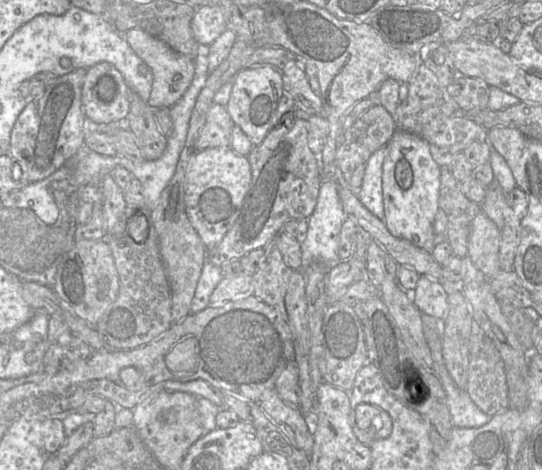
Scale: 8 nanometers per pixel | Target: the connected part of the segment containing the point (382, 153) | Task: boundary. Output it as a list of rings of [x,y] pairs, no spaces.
[[[387,146],[376,150],[367,162],[361,188],[357,191],[359,201],[364,207],[385,223],[382,189],[383,163],[387,155]]]

